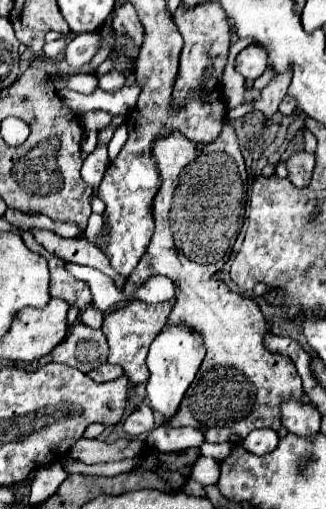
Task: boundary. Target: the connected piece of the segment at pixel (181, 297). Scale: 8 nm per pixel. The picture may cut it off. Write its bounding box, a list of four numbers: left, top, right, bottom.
[124,119,308,443]

